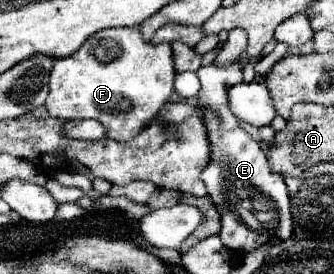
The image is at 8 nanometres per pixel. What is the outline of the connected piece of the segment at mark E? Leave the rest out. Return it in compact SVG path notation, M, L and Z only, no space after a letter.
M207 65L197 71L197 77L201 81L197 109L203 115L211 147L209 165L203 169L201 181L205 183L207 195L211 197L213 205L221 215L223 227L219 237L223 245L239 253L249 253L273 237L279 237L281 241L291 239L293 221L285 181L281 175L269 169L261 145L243 127L239 127L239 119L233 117L229 109L227 91L229 87L233 87L233 83L241 83L241 69L237 65Z

